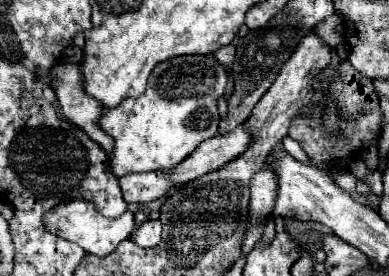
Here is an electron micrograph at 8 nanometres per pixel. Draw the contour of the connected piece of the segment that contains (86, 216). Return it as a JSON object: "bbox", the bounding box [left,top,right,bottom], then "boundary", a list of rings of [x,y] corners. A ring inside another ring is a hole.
{"bbox":[44,200,134,256],"boundary":[[[70,200],[70,202],[58,204],[56,208],[52,208],[52,210],[48,210],[44,214],[44,228],[48,232],[54,232],[56,236],[68,240],[68,242],[78,244],[88,254],[108,256],[112,250],[116,250],[116,246],[122,240],[126,240],[134,232],[134,214],[132,212],[124,212],[118,218],[106,218],[106,216],[100,216],[94,210],[94,204],[92,202]]]}

